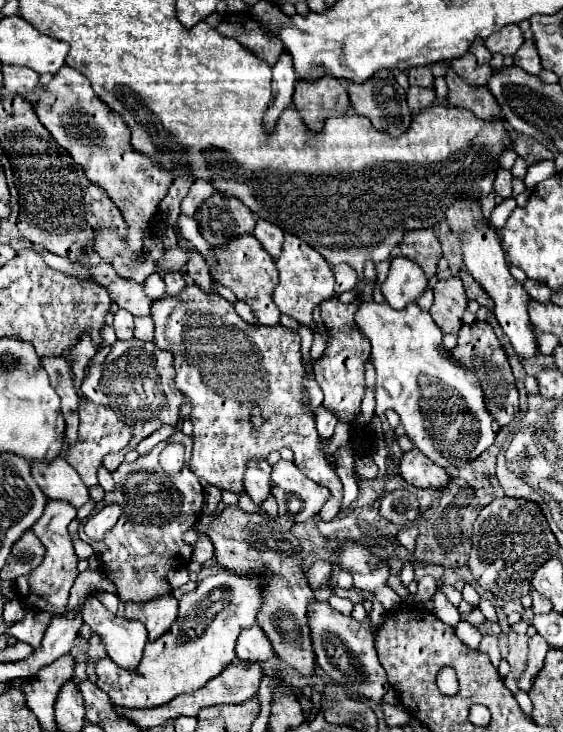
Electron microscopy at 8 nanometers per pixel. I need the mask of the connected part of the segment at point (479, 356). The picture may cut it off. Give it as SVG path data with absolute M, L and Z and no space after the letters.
M476 322L476 324L464 324L458 332L458 344L452 350L452 356L460 360L462 366L468 366L474 370L482 390L484 390L484 404L488 406L488 412L492 418L500 424L506 426L512 422L512 418L518 414L518 390L514 386L514 376L508 364L508 356L502 350L492 326L488 322Z

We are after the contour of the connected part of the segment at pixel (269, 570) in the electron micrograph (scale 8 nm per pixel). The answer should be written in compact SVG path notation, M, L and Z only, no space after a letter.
M226 506L210 524L210 540L214 542L216 564L232 574L262 574L264 578L264 608L256 616L256 624L272 642L274 652L282 662L302 674L314 674L314 652L308 630L308 604L314 592L308 586L302 568L302 546L276 518L268 514L246 514L238 506Z

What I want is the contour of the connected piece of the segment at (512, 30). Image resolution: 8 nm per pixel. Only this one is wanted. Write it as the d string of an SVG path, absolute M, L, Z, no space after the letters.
M512 24L512 26L504 26L502 30L498 30L496 34L492 34L486 40L486 46L492 54L502 54L502 56L514 56L518 52L518 48L524 44L522 38L522 30Z

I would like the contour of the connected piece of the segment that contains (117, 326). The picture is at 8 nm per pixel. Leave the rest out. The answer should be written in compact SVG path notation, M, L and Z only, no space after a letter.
M118 310L118 314L114 316L114 332L118 340L130 340L132 330L134 330L134 316L128 314L126 310Z

